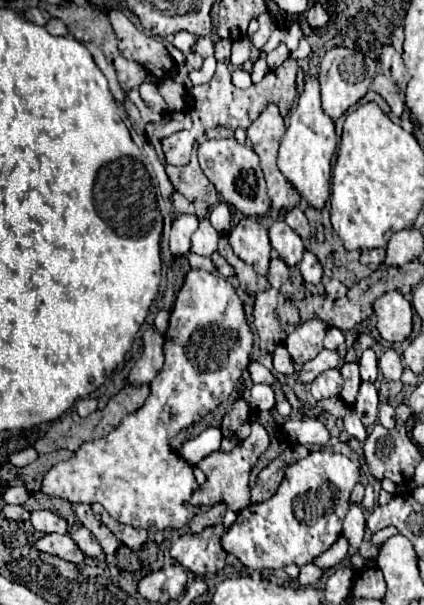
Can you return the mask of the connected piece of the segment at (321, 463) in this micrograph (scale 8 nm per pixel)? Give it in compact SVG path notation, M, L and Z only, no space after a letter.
M312 450L306 458L286 468L284 480L278 492L260 504L250 504L238 512L236 522L222 536L222 548L234 554L246 568L284 568L286 564L308 564L320 552L326 552L342 534L342 520L350 508L350 494L360 478L360 468L352 464L344 454L332 450Z

